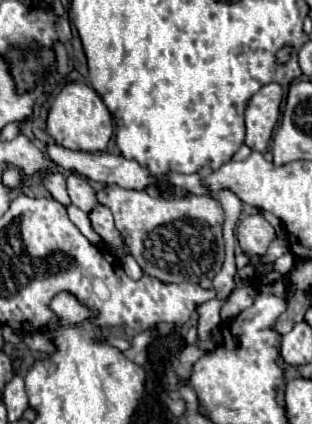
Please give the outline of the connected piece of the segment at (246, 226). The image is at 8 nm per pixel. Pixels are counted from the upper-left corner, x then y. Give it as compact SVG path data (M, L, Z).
M256 212L236 224L236 238L248 256L262 256L274 240L274 228L260 212Z

